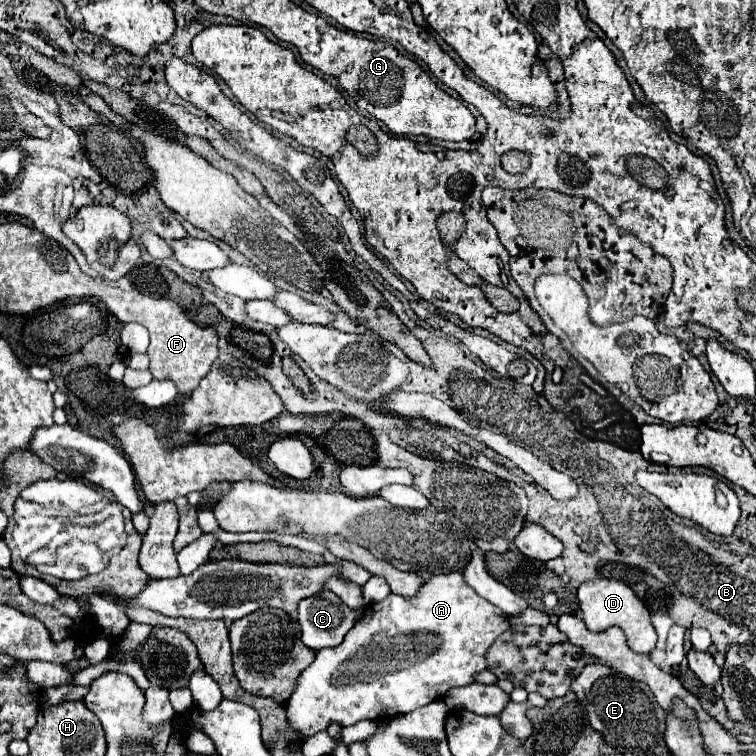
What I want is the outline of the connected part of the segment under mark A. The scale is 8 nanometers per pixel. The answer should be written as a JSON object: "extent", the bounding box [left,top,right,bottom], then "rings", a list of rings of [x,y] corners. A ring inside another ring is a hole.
{"extent":[284,572,510,736],"rings":[[[450,572],[450,574],[440,574],[440,576],[432,576],[422,588],[420,592],[414,596],[414,598],[402,598],[398,594],[390,594],[386,600],[382,602],[376,602],[376,604],[370,604],[366,606],[362,618],[356,622],[354,630],[350,630],[344,638],[344,642],[340,646],[334,646],[334,648],[322,648],[316,652],[316,660],[298,676],[296,680],[296,688],[290,696],[290,700],[284,704],[286,708],[286,716],[288,716],[288,726],[292,732],[298,732],[302,736],[314,736],[316,732],[320,730],[326,730],[330,724],[338,724],[338,726],[352,726],[360,720],[390,720],[398,714],[406,714],[406,712],[412,712],[424,704],[430,704],[434,700],[442,700],[446,696],[446,692],[450,688],[456,688],[456,686],[466,686],[466,684],[472,684],[474,682],[474,674],[476,672],[482,672],[486,670],[486,652],[488,648],[494,644],[494,640],[506,632],[510,628],[508,624],[508,618],[502,614],[502,610],[498,610],[494,604],[490,604],[488,600],[484,600],[482,596],[478,596],[462,578],[460,572]]]}

